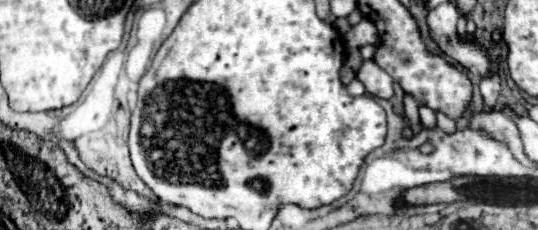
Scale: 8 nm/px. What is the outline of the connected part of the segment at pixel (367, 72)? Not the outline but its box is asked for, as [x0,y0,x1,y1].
[357,60,395,100]

